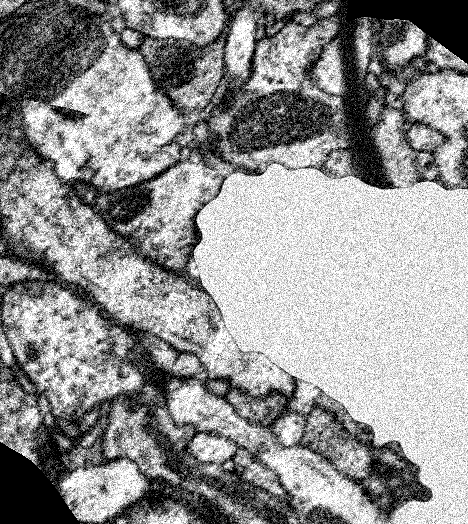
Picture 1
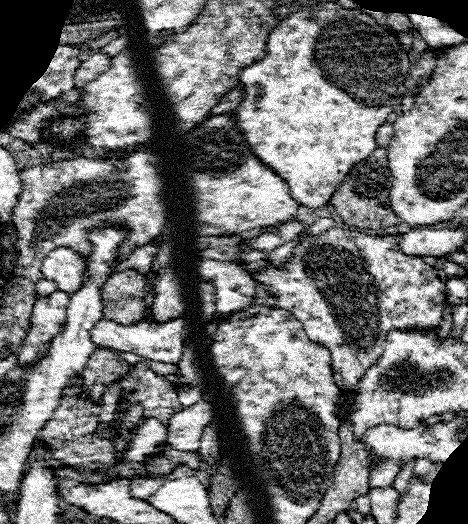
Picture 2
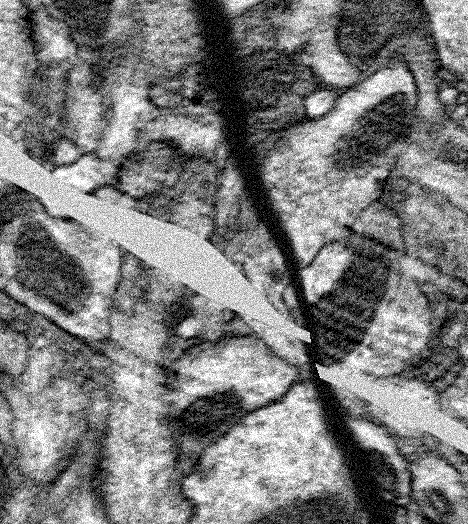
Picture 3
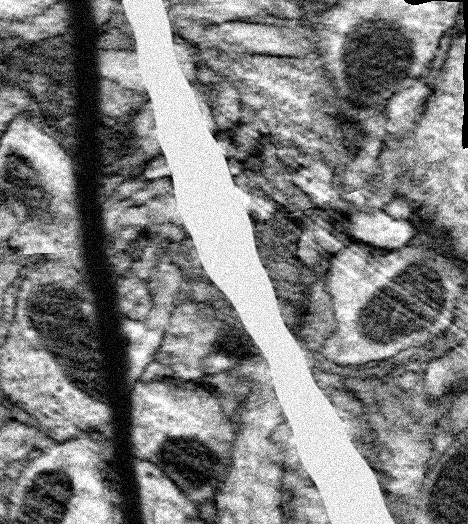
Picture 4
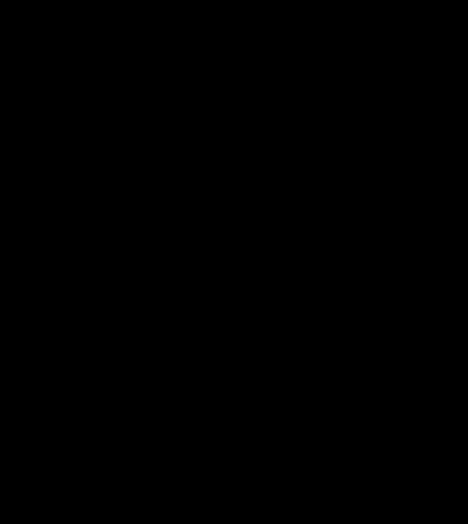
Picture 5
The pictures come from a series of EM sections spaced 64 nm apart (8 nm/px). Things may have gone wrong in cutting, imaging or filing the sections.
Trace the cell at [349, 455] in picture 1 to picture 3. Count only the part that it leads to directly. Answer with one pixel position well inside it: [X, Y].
[166, 94]

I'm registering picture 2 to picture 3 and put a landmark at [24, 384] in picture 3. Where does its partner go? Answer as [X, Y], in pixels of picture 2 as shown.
[107, 97]

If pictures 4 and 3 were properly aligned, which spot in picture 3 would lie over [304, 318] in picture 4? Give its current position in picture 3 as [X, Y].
[142, 294]

